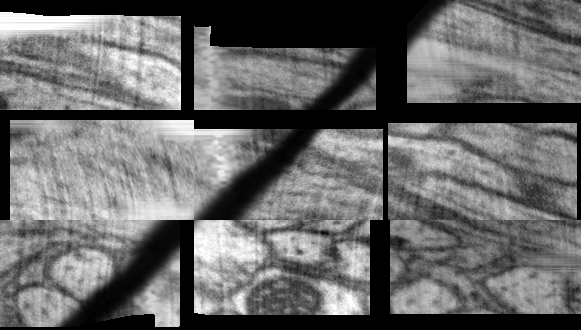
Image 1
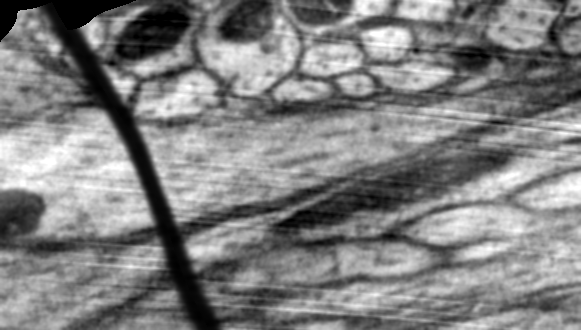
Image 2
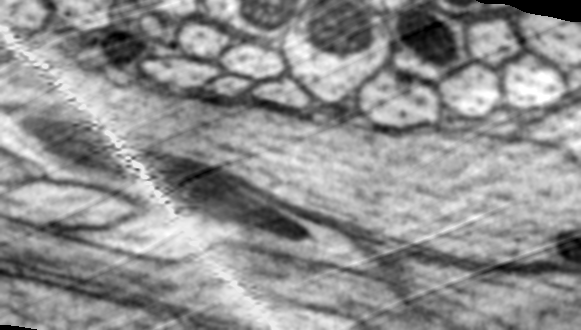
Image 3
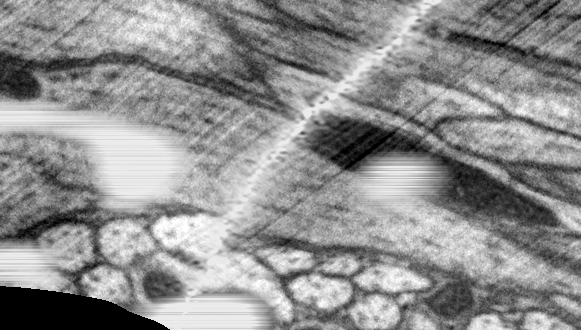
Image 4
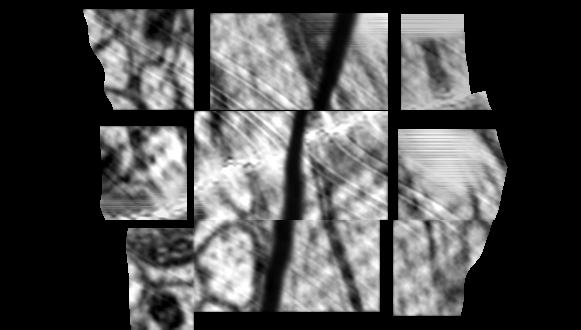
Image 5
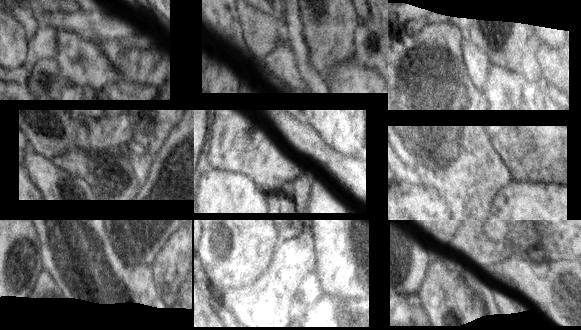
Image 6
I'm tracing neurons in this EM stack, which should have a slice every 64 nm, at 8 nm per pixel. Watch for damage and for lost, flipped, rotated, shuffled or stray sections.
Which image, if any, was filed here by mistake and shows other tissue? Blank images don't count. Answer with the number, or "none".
6

